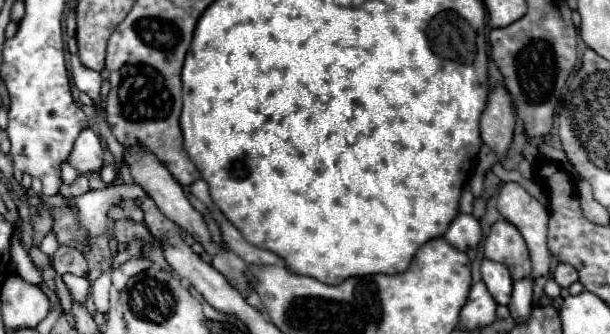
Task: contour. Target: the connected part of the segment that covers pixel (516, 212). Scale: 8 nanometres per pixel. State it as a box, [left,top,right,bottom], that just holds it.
[497,182,551,280]

